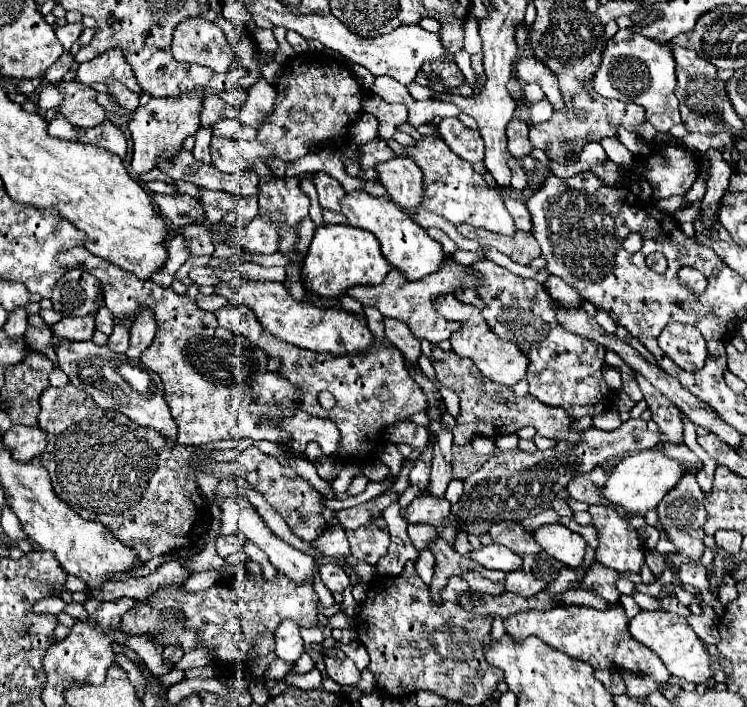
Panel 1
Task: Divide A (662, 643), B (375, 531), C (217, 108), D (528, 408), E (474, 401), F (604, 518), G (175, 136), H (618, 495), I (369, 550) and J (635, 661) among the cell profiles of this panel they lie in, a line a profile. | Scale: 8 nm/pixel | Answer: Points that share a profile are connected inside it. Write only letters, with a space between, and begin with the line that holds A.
A
B I
C
D E
F
G
H
J

